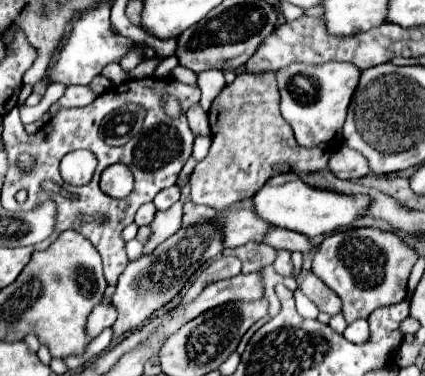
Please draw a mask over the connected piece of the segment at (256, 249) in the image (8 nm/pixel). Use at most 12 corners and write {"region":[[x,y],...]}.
{"region":[[265,243],[225,249],[243,263],[243,273],[259,271],[275,261]]}

